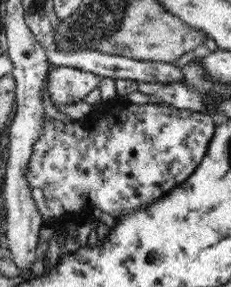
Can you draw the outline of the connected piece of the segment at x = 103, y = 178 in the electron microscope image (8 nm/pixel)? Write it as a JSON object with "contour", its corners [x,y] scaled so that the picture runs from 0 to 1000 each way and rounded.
{"contour":[[[528,348],[485,366],[411,366],[372,411],[299,432],[190,411],[113,606],[190,784],[242,798],[316,774],[346,787],[411,725],[511,763],[727,683],[736,662],[805,634],[848,592],[892,537],[931,439],[909,397],[766,380],[719,359],[558,366]]]}

